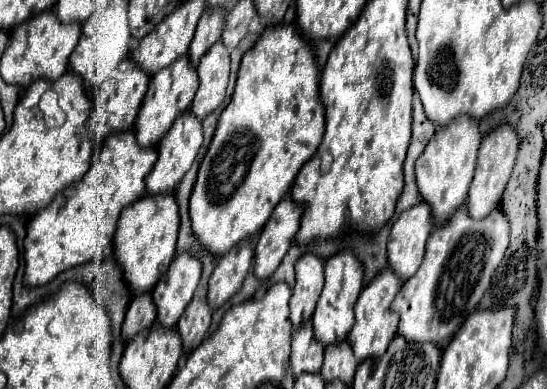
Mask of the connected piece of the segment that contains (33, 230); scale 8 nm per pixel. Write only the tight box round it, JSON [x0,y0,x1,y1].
[24,131,156,285]

